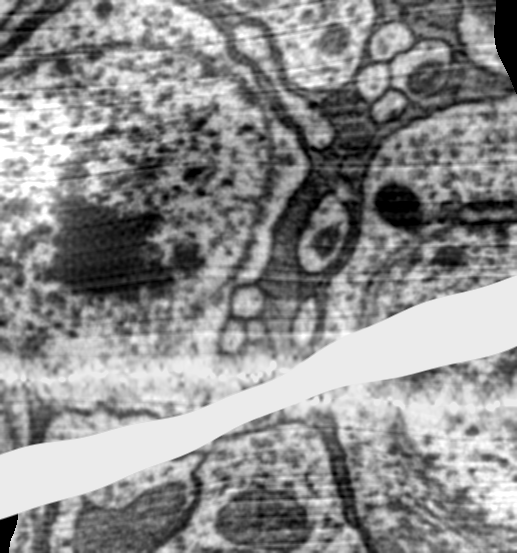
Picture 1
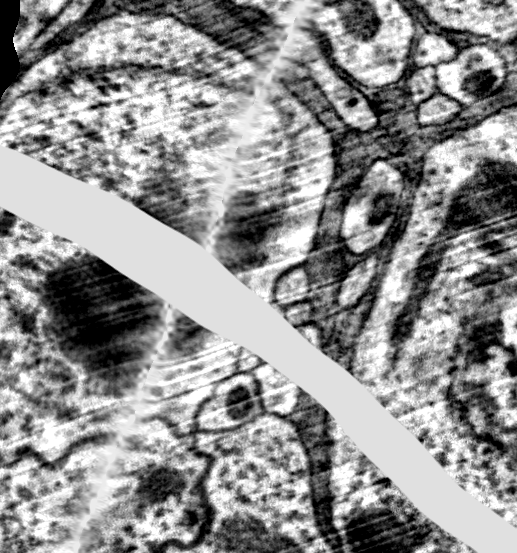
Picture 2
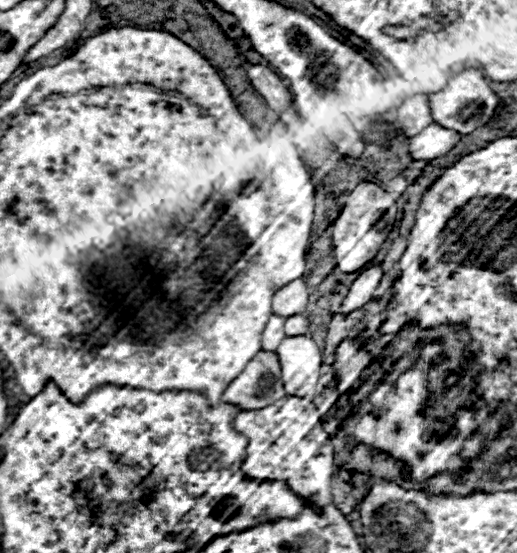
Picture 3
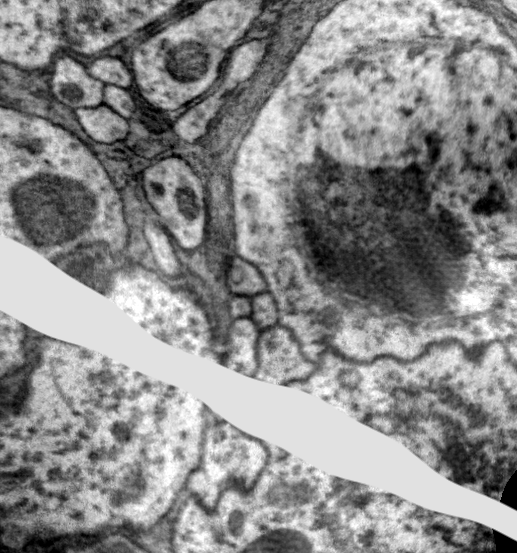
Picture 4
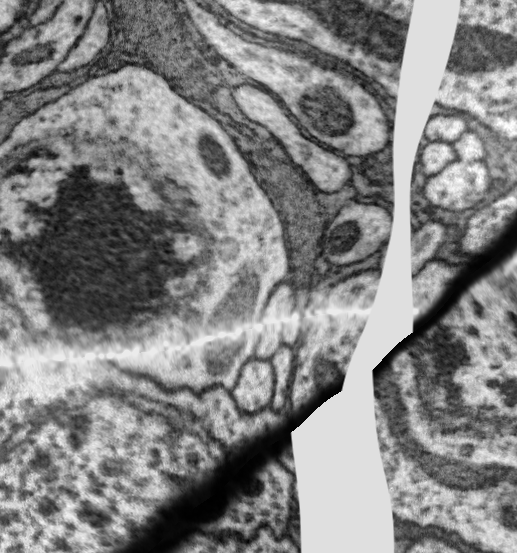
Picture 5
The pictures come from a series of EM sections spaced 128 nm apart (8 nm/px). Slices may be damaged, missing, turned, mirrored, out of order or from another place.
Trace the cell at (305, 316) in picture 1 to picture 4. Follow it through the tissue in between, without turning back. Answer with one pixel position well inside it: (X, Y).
(159, 242)

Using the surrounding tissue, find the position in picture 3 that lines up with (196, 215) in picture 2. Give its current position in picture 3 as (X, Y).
(189, 224)

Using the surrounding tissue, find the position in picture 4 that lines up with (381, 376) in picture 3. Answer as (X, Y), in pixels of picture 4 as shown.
(139, 401)

